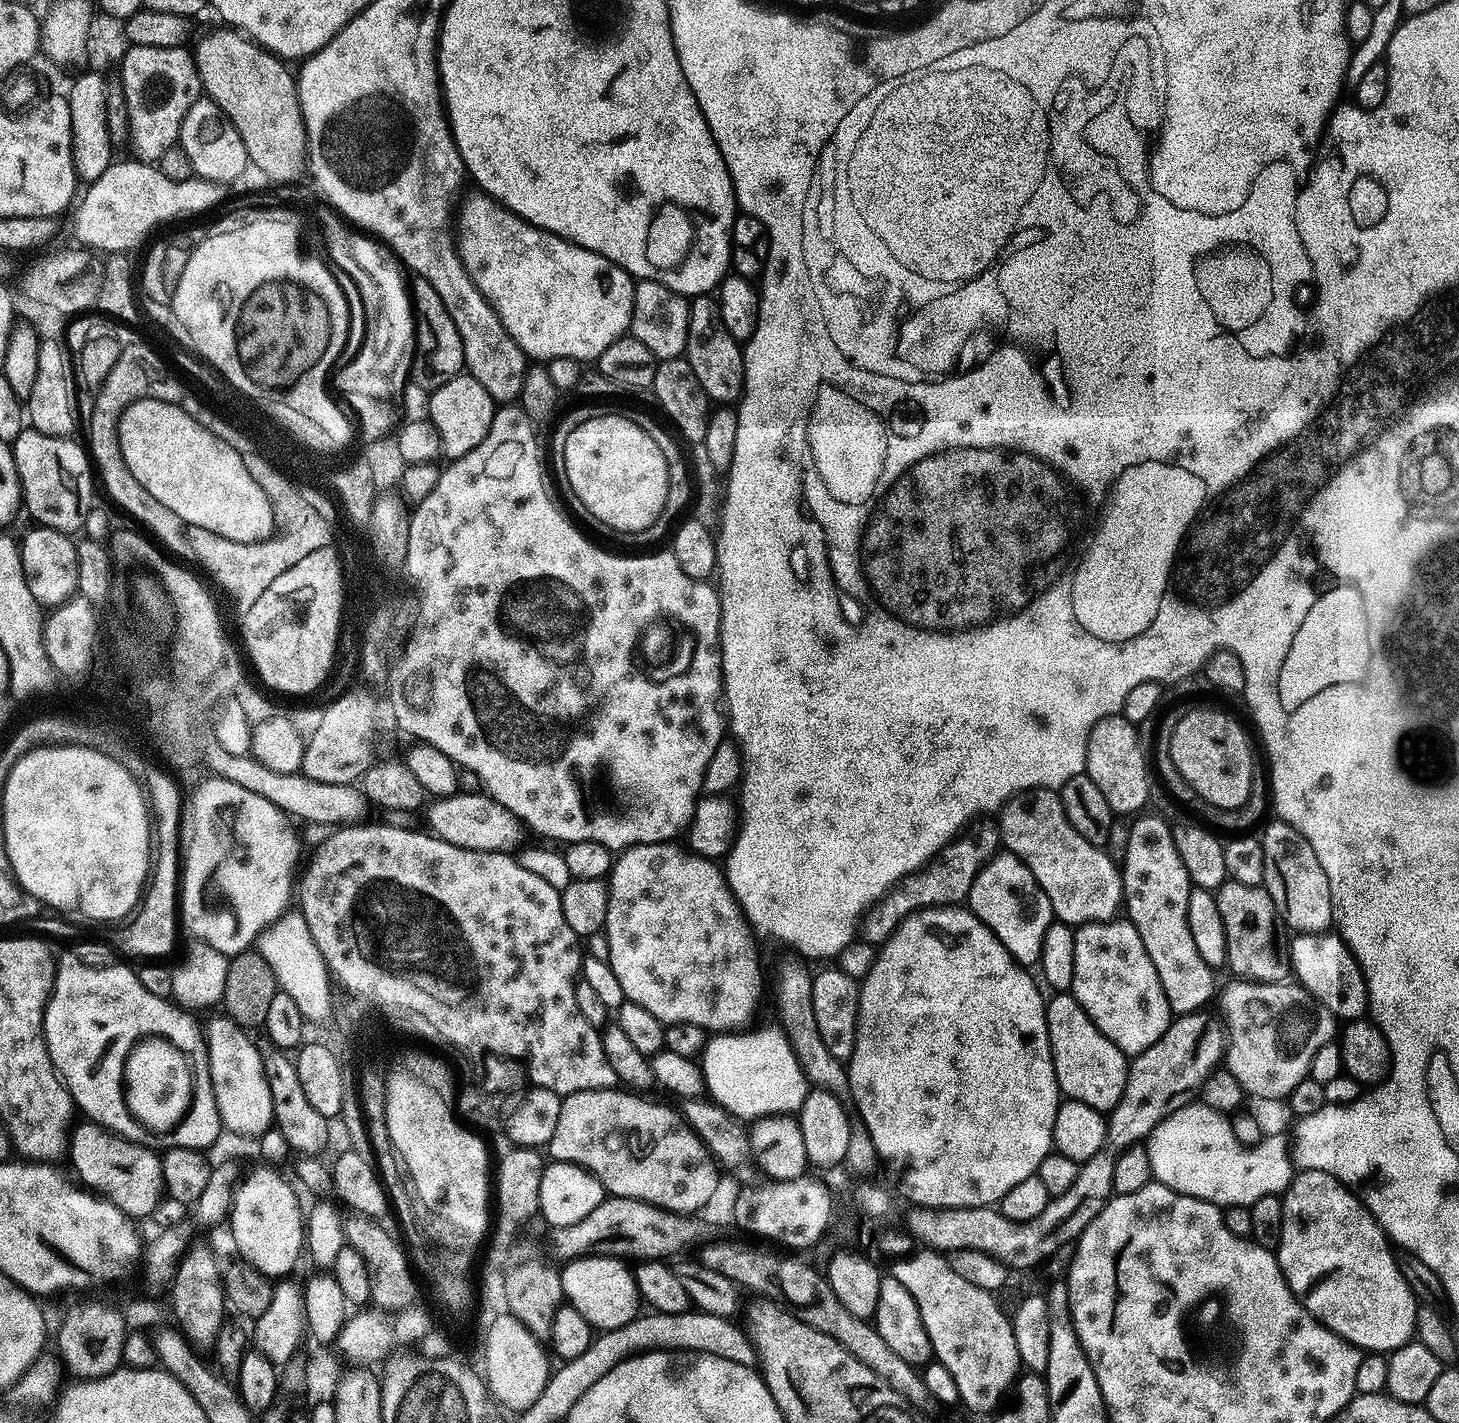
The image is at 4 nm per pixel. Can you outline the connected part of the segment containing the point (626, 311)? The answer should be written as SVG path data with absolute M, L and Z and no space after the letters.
M475 195L470 197L465 204L463 201L462 204L460 212L462 216L460 218L459 215L458 218L458 251L464 263L464 269L470 274L474 286L478 286L478 290L486 298L486 302L490 302L490 306L502 322L502 326L506 326L510 338L514 338L518 342L518 346L523 350L525 357L536 362L547 362L554 358L574 358L581 362L599 360L600 355L606 350L606 346L613 344L619 336L625 335L631 329L634 290L636 289L633 277L629 276L626 270L622 270L614 262L610 262L610 258L602 258L602 254L594 254L594 250L586 250L582 246L571 244L560 236L555 236L553 232L547 232L541 228L535 228L532 224L527 224L522 217L515 216L509 208L503 208L497 200L493 200L490 196Z

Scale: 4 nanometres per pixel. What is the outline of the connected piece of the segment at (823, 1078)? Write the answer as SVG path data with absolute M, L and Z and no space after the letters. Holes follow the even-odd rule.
M803 963L788 968L780 976L784 989L780 992L780 1020L783 1030L792 1043L796 1057L804 1068L804 1075L817 1088L829 1088L836 1095L844 1098L849 1095L848 1074L845 1065L826 1050L822 1034L818 1034L818 1022L814 1022L814 1002L812 1001L813 973L803 968ZM801 964L801 965L800 965Z

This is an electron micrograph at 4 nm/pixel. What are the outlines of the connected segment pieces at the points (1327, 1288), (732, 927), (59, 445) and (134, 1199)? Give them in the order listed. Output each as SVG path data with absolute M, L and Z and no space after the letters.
M1300 1170L1293 1175L1291 1184L1288 1185L1283 1193L1284 1213L1282 1214L1282 1238L1280 1245L1274 1249L1276 1253L1276 1261L1280 1263L1282 1274L1286 1278L1286 1282L1290 1286L1290 1290L1300 1299L1306 1311L1320 1323L1328 1327L1334 1334L1338 1334L1342 1339L1350 1341L1361 1350L1368 1352L1379 1352L1381 1354L1391 1354L1402 1345L1409 1343L1413 1339L1416 1330L1416 1309L1418 1307L1418 1297L1413 1292L1412 1287L1406 1282L1406 1278L1402 1278L1402 1270L1398 1270L1398 1262L1396 1261L1397 1253L1394 1251L1393 1245L1387 1236L1380 1229L1380 1223L1369 1214L1364 1203L1360 1201L1352 1189L1342 1183L1338 1178L1334 1178L1330 1174L1326 1174L1322 1170Z
M675 843L662 844L636 844L633 848L625 848L615 857L610 875L607 877L608 885L608 909L606 910L606 922L603 933L608 937L610 954L607 962L618 977L618 982L624 991L625 1000L638 1002L638 1006L650 1010L654 1018L658 1018L665 1025L678 1022L690 1022L705 1030L732 1030L737 1026L744 1026L748 1018L753 1014L760 994L762 992L762 976L760 974L760 962L756 958L756 946L748 937L749 925L746 923L743 913L732 892L728 889L726 877L721 865L715 859L707 856L698 856L689 851L675 848Z
M28 426L10 444L26 512L28 508L37 525L69 534L76 534L76 531L79 533L83 529L88 512L94 507L94 468L85 445L75 444L74 441L66 436L42 434L38 429Z
M83 1123L70 1132L70 1156L72 1152L72 1164L80 1175L79 1183L116 1208L121 1208L125 1216L151 1217L164 1192L161 1157L146 1144L125 1140L123 1136L117 1136L98 1124Z

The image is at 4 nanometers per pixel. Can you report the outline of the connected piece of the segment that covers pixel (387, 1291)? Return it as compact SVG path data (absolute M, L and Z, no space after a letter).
M352 1214L343 1223L347 1247L358 1250L358 1254L362 1254L368 1271L372 1274L371 1303L377 1309L405 1309L411 1305L417 1299L416 1284L412 1281L413 1269L410 1267L410 1256L405 1245L399 1239L396 1241L380 1225L379 1219Z

